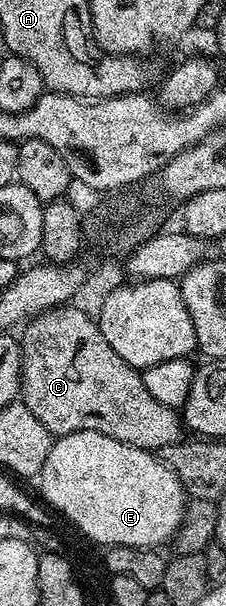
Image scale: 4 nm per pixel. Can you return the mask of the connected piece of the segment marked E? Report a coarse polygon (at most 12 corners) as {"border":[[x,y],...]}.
{"border":[[52,440],[43,497],[104,547],[176,540],[189,498],[150,449]]}

